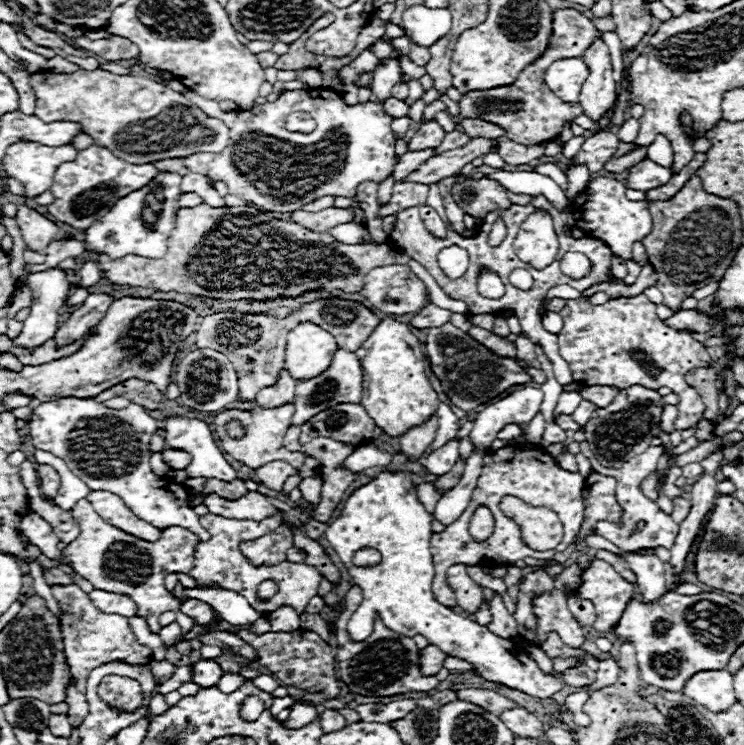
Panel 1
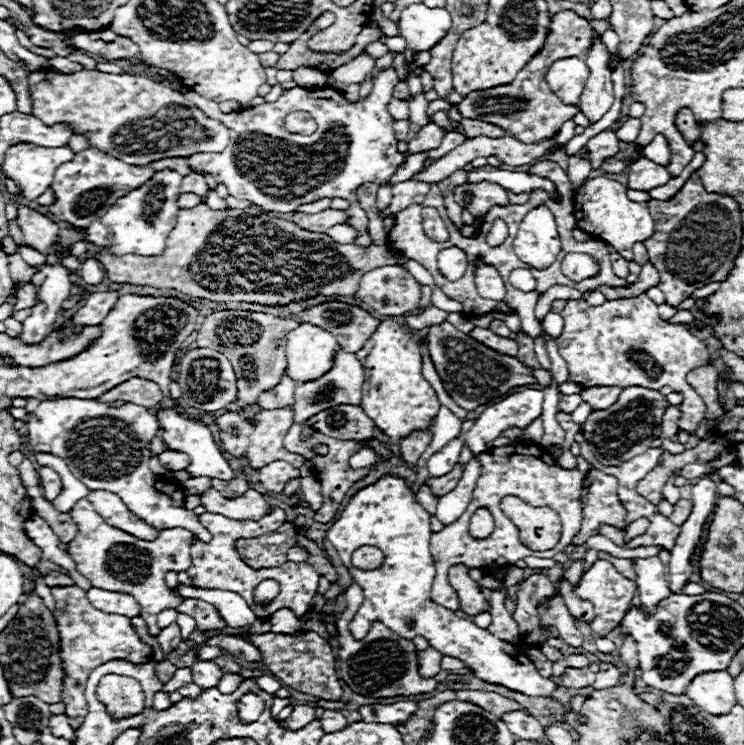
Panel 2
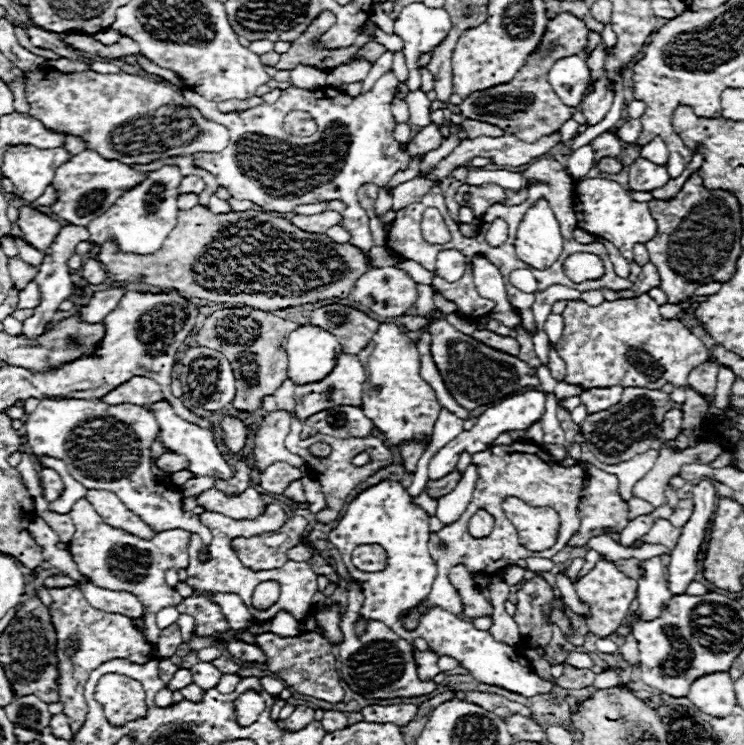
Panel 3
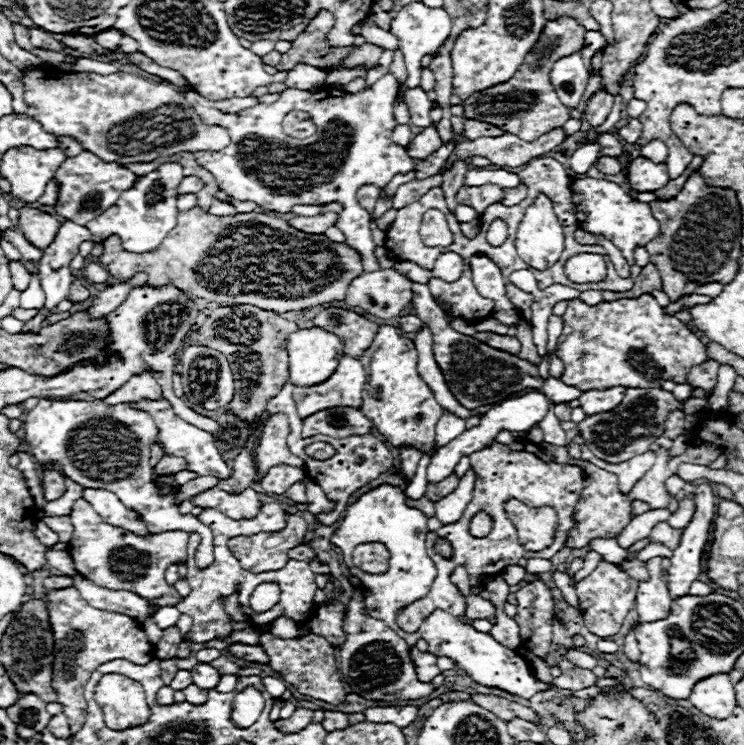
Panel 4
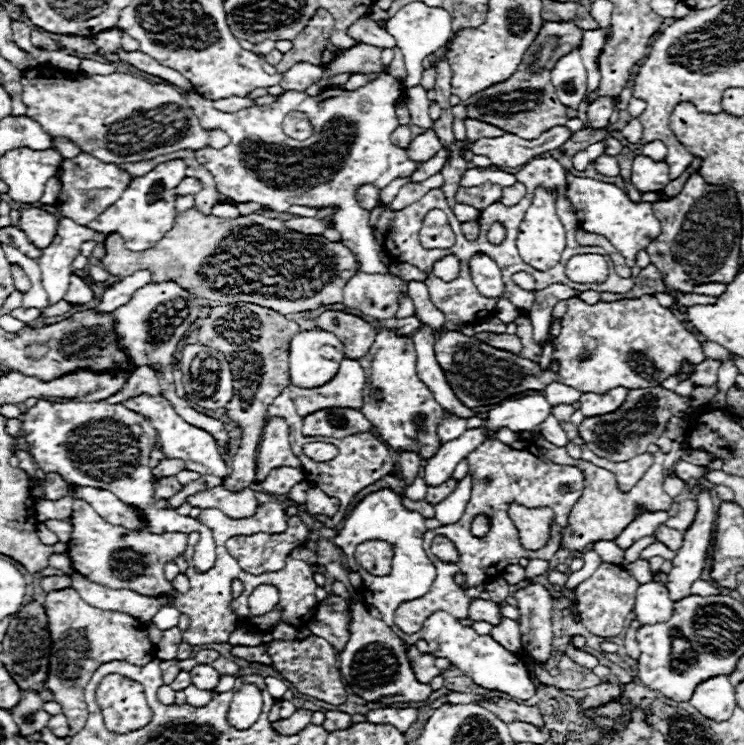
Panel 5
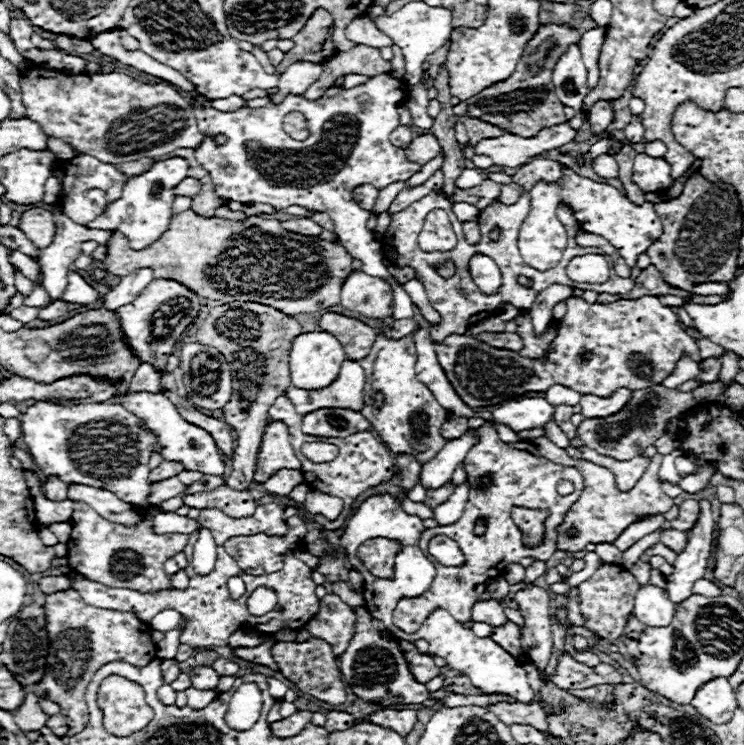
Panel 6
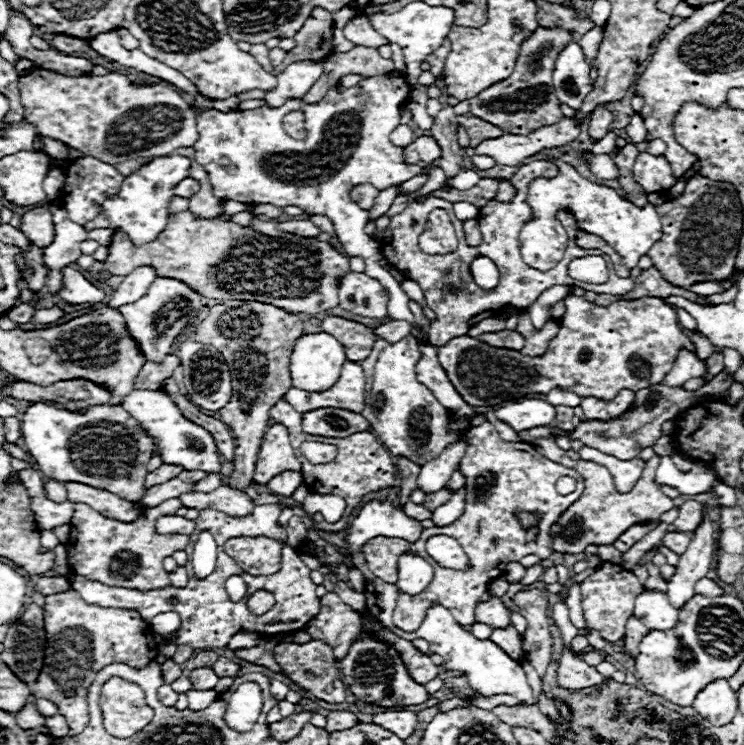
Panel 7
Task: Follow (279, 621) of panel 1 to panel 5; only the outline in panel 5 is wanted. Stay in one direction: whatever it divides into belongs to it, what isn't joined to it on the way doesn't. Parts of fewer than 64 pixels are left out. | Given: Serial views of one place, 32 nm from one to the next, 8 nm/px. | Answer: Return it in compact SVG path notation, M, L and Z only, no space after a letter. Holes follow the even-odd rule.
M278 624L274 630L272 630L272 636L278 640L296 640L298 636L298 630L292 628L290 624Z

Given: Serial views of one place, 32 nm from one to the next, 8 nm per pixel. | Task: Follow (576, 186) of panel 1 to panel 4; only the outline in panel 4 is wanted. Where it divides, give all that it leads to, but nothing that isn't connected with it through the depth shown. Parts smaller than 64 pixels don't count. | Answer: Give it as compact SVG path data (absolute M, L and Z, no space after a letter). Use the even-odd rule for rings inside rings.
M588 144L588 146L580 148L580 150L576 150L576 152L572 154L572 158L570 158L570 168L572 168L572 172L584 174L584 172L596 162L598 154L600 154L600 146L598 146L598 144Z

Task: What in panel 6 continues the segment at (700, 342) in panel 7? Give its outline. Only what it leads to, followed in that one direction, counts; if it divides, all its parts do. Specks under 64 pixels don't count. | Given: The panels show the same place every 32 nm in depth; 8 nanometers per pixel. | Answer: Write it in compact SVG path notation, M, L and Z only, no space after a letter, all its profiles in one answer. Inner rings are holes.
M698 338L698 348L700 348L700 356L702 358L708 358L708 356L722 356L724 354L724 348L720 348L718 344L706 340L706 338Z

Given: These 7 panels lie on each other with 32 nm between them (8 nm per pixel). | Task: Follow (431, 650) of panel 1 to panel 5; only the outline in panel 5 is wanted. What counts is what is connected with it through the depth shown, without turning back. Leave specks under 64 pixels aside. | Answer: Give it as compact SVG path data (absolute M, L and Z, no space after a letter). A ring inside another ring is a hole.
M408 646L408 660L412 660L412 670L416 672L416 680L420 682L430 682L434 676L440 674L440 670L434 664L434 656L432 654L422 654L416 650L416 646Z

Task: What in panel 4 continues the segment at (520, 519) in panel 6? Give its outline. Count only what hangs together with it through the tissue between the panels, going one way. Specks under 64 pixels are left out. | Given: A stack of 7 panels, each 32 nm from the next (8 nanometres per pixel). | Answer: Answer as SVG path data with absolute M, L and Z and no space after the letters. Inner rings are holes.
M518 500L506 502L506 514L516 524L520 544L528 550L542 550L554 540L556 512L548 506L528 508Z

